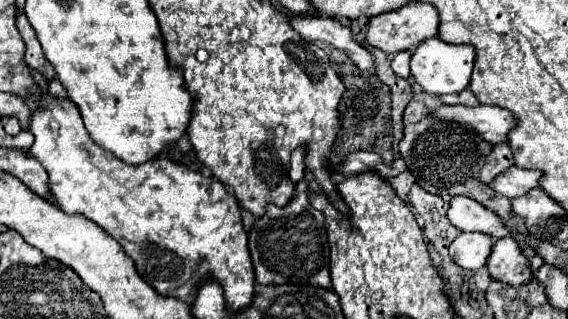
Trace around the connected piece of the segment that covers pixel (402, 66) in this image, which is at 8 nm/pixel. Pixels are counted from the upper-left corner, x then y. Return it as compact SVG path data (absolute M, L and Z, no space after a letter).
M401 51L393 57L391 61L391 69L395 71L395 75L399 77L409 77L409 59L411 59L411 51Z

